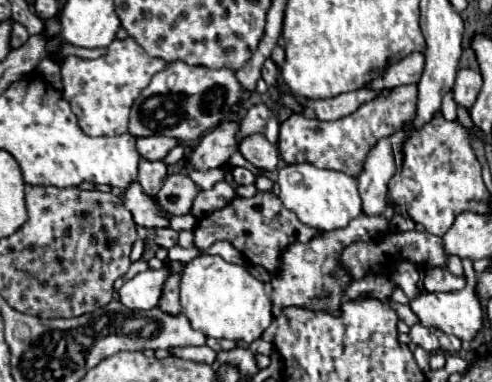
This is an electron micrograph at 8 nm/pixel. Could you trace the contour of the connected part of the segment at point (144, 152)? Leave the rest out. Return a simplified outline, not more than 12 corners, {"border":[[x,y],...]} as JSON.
{"border":[[165,135],[139,137],[137,151],[149,161],[163,159],[177,145]]}

